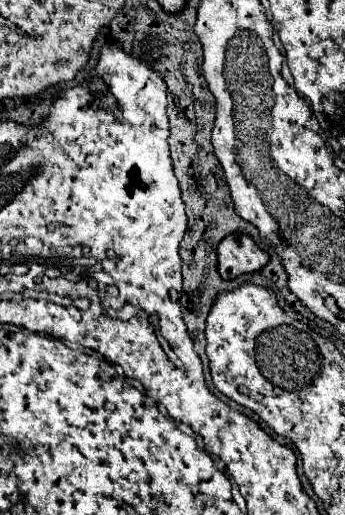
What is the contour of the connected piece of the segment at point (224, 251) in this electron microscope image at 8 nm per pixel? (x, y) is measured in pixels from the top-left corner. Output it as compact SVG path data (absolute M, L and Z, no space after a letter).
M228 235L218 245L218 271L224 279L258 271L268 259L270 255L260 249L250 235L240 235L240 241L236 241L236 235Z

